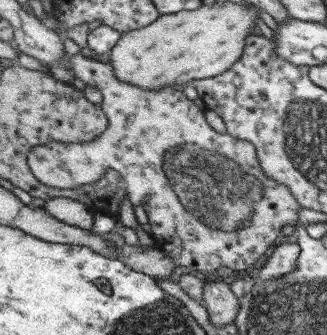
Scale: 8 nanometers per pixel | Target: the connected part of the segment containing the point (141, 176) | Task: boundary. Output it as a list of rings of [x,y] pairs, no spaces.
[[[80,53],[70,58],[70,63],[74,77],[101,91],[102,108],[110,125],[91,142],[47,142],[35,146],[28,155],[28,162],[39,182],[51,188],[75,189],[99,181],[107,169],[117,170],[126,181],[126,193],[131,204],[144,207],[155,245],[167,252],[175,265],[203,275],[220,267],[231,268],[234,273],[253,270],[257,259],[279,239],[281,229],[300,223],[299,211],[303,207],[291,194],[291,189],[265,175],[260,168],[256,145],[235,139],[228,132],[217,133],[205,119],[206,108],[198,107],[193,100],[187,99],[179,86],[143,89],[119,81],[110,63],[102,63]]]

